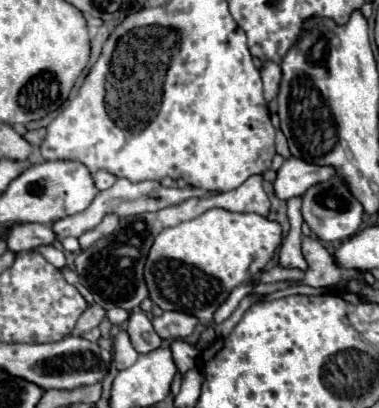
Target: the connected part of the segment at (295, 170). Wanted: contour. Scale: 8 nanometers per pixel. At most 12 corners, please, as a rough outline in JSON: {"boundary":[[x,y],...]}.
{"boundary":[[288,158],[276,174],[280,200],[302,196],[334,176],[332,168]]}

